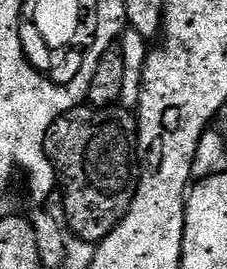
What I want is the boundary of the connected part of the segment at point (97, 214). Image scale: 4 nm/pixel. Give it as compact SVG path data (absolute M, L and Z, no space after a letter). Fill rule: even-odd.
M83 104L72 108L64 116L60 116L52 124L52 128L46 134L46 155L50 157L50 162L54 166L55 175L60 179L60 190L62 193L62 209L64 211L64 220L68 225L69 231L77 238L82 238L86 242L95 244L102 242L111 234L124 220L128 208L134 199L134 193L138 191L138 176L140 173L140 151L138 148L138 120L135 111L130 108L123 108L121 105L113 106L91 106Z

